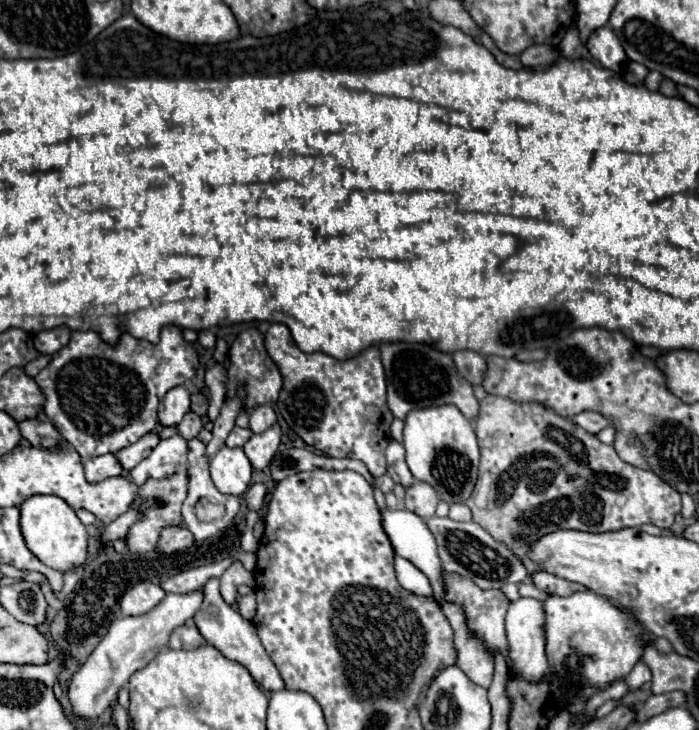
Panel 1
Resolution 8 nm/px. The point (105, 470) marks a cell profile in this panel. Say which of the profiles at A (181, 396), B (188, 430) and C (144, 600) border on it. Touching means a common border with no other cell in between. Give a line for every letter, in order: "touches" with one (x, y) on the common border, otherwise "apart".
A: apart
B: apart
C: apart

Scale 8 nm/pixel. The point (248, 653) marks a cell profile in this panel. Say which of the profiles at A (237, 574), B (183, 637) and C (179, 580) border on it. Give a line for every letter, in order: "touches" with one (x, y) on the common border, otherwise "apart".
A: touches (223, 597)
B: touches (201, 634)
C: touches (208, 581)

